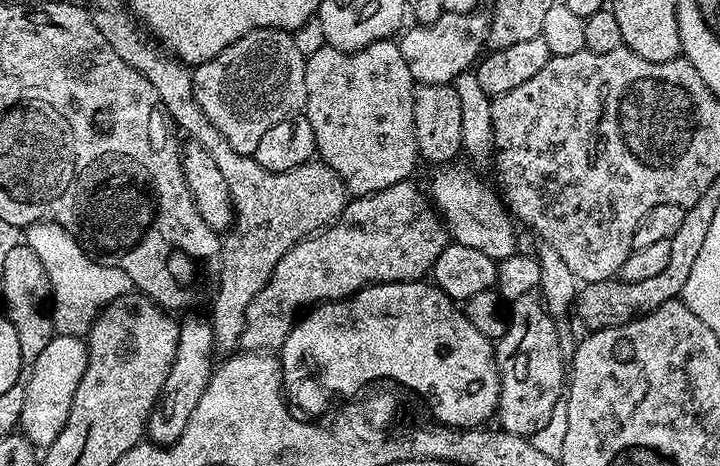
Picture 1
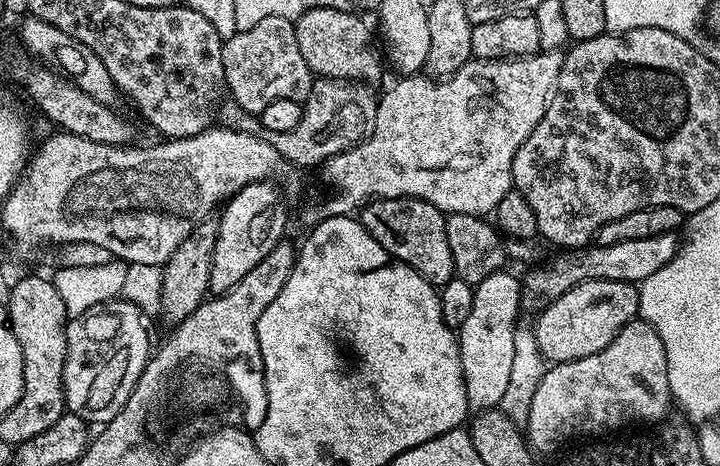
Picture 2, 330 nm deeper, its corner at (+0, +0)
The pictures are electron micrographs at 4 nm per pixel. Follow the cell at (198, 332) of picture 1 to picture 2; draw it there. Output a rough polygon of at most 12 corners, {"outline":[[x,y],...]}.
{"outline":[[272,182],[223,205],[209,289],[229,292],[285,239]]}

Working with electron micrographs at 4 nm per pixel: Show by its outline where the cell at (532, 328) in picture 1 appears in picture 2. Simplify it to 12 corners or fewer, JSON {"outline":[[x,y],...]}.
{"outline":[[676,232],[564,250],[523,277],[555,300],[583,280],[639,285],[676,256]]}

